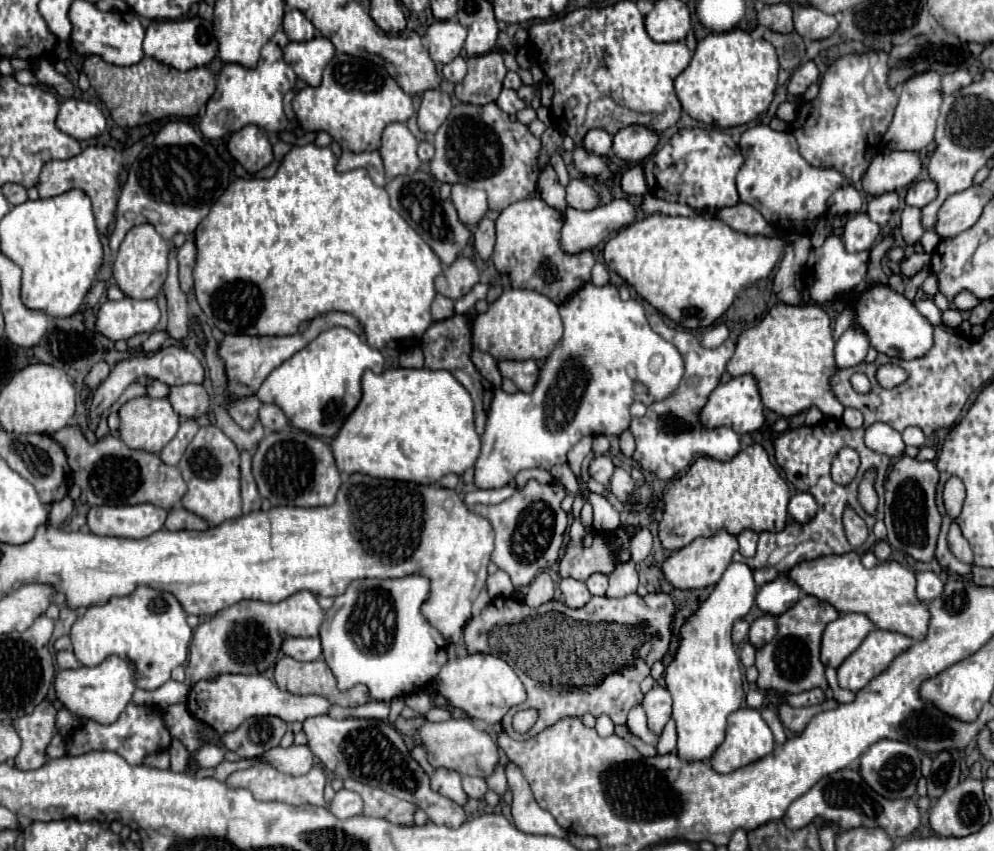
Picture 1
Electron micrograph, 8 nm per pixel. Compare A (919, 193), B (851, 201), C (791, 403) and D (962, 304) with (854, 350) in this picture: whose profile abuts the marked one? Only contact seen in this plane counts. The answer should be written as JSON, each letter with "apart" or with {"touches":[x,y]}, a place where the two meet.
{"A":"apart","B":"apart","C":{"touches":[834,355]},"D":"apart"}

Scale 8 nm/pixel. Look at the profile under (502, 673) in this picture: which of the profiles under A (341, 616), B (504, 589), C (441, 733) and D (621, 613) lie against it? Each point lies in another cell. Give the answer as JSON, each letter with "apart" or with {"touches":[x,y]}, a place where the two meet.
{"A":{"touches":[439,670]},"B":"apart","C":{"touches":[469,718]},"D":{"touches":[514,672]}}

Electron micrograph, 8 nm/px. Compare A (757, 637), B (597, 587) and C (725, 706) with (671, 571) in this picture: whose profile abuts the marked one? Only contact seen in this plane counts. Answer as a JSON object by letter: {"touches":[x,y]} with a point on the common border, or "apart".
{"A":"apart","B":"apart","C":{"touches":[723,574]}}

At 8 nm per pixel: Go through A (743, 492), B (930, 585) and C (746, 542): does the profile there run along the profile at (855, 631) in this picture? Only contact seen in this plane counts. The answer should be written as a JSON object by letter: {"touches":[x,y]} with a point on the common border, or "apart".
{"A":"apart","B":"apart","C":"apart"}

